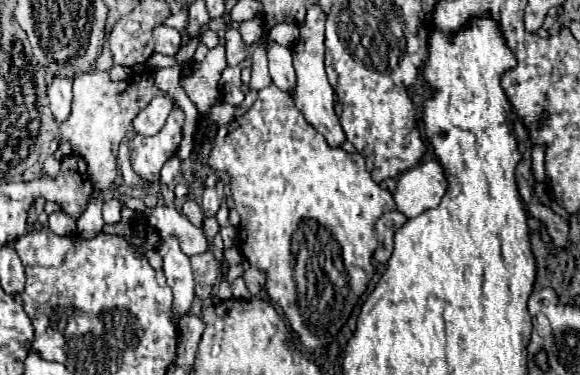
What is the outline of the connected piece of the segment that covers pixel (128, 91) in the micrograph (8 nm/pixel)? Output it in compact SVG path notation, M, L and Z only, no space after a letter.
M109 72L79 74L73 80L73 110L69 120L57 130L57 144L69 142L71 150L87 160L89 178L95 188L111 190L115 186L119 176L117 148L125 138L127 126L153 96L169 96L153 84L153 72L143 72L119 82L111 80Z

